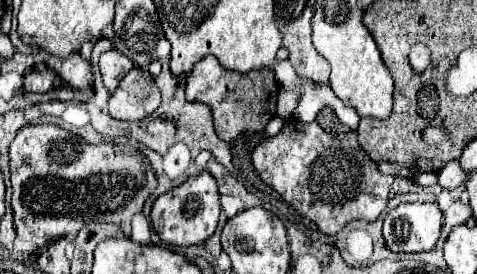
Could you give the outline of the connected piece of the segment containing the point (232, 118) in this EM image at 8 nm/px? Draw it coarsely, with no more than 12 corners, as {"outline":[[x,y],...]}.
{"outline":[[214,58],[188,74],[186,100],[212,108],[228,144],[276,116],[272,68],[238,74]]}

